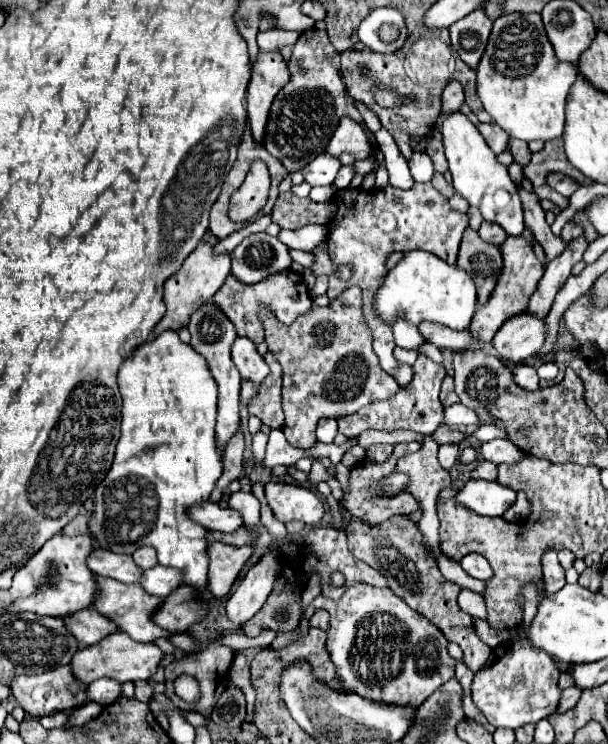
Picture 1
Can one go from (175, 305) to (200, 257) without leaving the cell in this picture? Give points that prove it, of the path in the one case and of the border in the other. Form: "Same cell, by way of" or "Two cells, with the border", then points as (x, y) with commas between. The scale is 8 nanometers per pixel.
Same cell, by way of (188, 282)

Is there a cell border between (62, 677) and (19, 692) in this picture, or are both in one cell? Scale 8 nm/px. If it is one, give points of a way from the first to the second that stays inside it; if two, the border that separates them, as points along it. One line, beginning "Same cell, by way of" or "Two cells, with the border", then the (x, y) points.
Same cell, by way of (16, 689)

